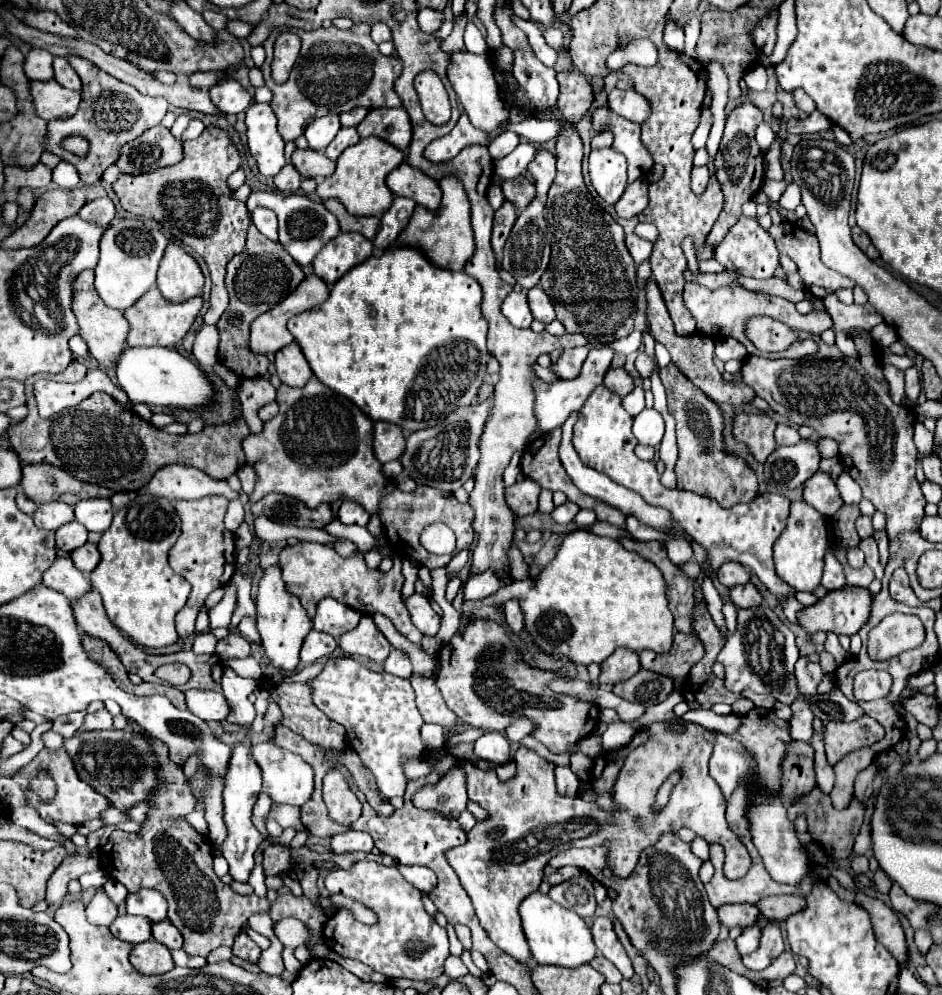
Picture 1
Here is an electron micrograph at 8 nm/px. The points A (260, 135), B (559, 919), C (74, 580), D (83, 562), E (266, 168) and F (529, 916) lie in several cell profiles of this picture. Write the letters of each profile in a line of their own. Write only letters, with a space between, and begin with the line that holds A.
A E
B F
C
D

